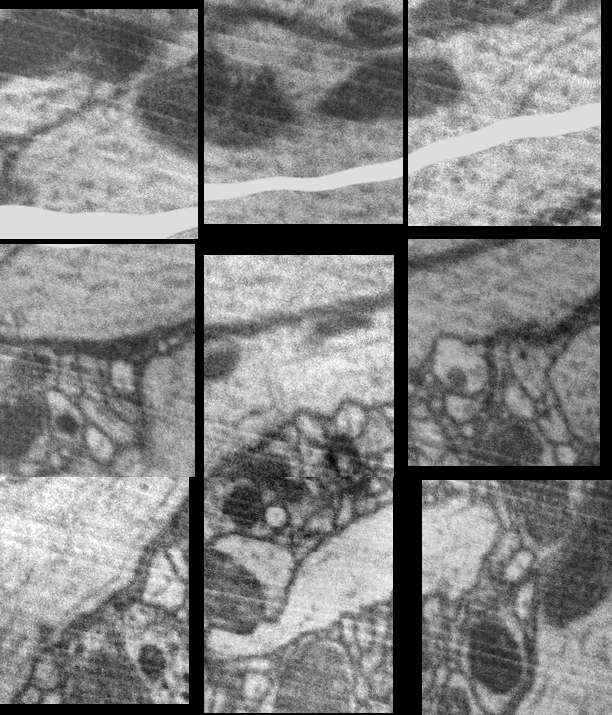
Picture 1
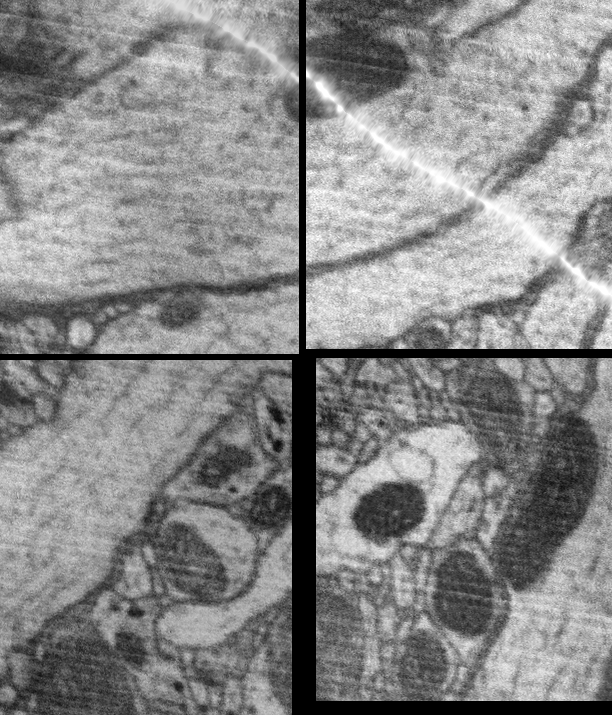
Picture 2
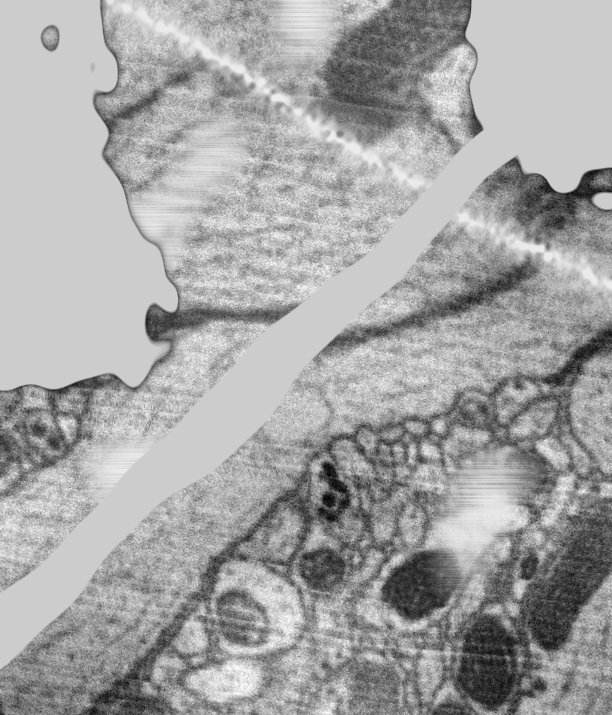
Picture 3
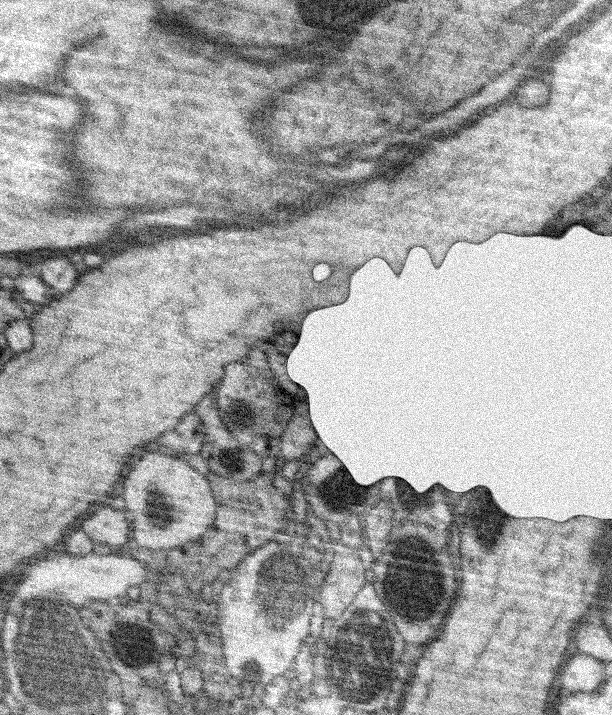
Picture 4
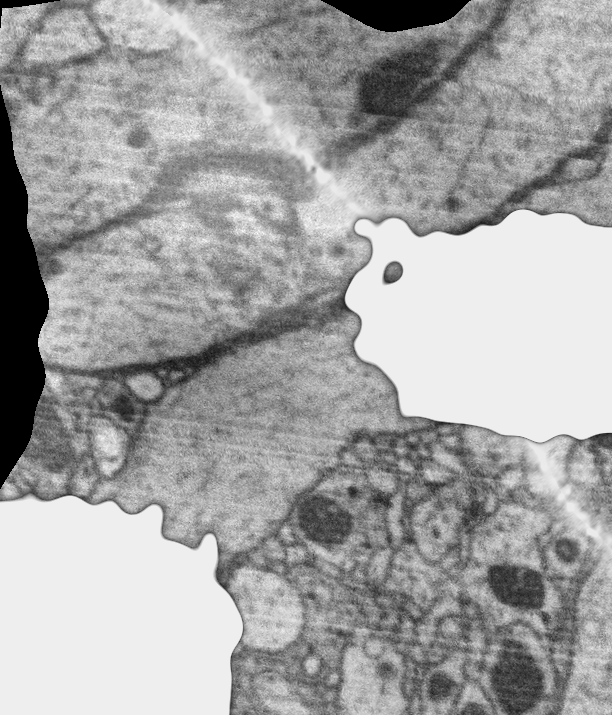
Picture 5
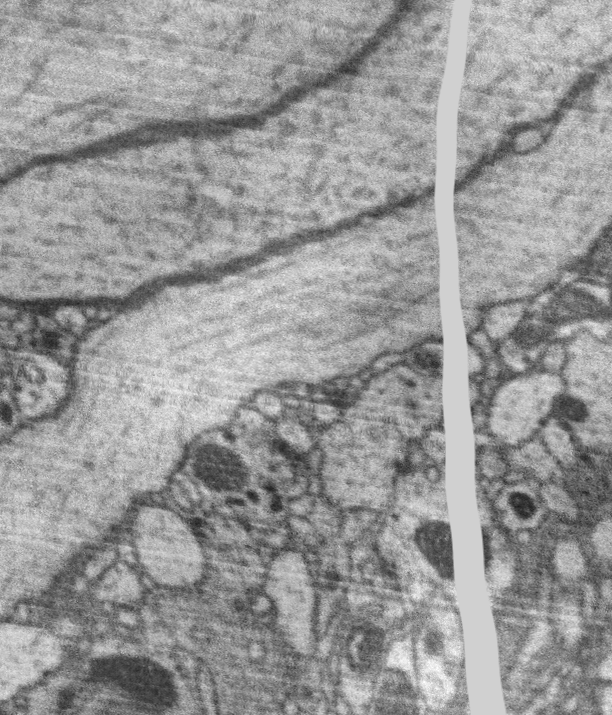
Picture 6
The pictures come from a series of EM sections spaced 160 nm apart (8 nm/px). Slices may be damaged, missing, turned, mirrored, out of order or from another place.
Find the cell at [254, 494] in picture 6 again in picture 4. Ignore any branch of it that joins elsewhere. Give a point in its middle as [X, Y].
[256, 410]

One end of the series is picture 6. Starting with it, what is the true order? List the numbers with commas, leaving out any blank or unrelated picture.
6, 5, 4, 3, 2, 1

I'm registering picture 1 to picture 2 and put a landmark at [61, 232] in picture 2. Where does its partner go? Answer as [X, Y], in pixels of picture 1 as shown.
[108, 259]

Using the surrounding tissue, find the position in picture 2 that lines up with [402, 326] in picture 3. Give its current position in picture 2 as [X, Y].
[359, 260]

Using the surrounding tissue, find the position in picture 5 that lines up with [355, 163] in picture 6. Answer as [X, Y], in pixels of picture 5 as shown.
[411, 206]

